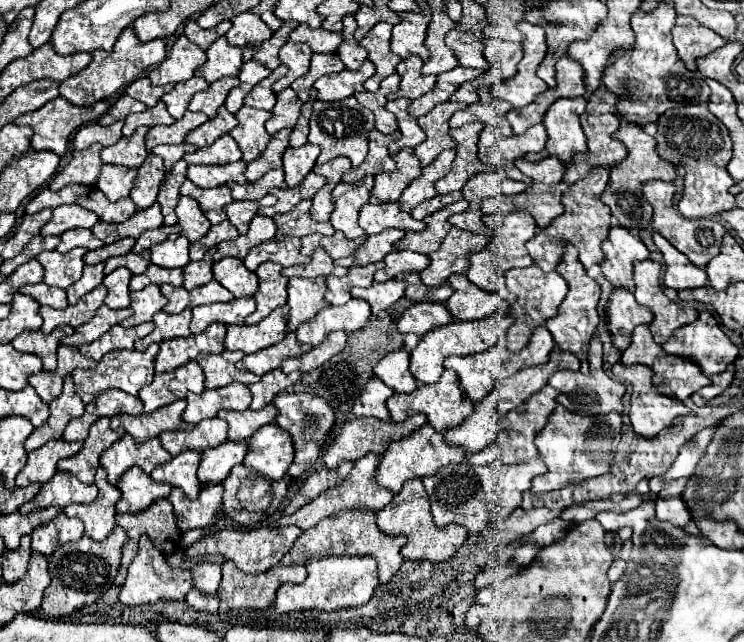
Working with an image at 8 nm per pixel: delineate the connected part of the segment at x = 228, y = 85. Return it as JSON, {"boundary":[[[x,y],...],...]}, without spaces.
{"boundary":[[[220,78],[210,84],[206,92],[198,92],[192,96],[188,110],[192,112],[204,112],[208,118],[216,118],[216,110],[224,104],[228,92],[236,88],[240,82],[238,78]]]}

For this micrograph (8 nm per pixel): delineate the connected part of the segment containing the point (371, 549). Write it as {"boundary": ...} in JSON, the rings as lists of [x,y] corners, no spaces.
{"boundary":[[[350,510],[350,512],[338,512],[330,518],[320,520],[312,530],[302,532],[292,550],[280,560],[282,566],[294,566],[294,564],[308,564],[312,558],[326,558],[326,556],[374,556],[378,560],[378,578],[380,584],[386,584],[402,566],[404,558],[400,554],[400,548],[406,544],[404,536],[388,536],[376,526],[374,514]]]}

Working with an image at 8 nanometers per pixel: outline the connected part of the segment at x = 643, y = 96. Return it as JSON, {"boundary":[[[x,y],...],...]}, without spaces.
{"boundary":[[[664,4],[648,14],[636,10],[632,16],[636,42],[630,52],[620,52],[620,56],[616,56],[616,62],[606,70],[602,78],[604,86],[620,96],[620,116],[642,128],[650,122],[656,122],[658,116],[672,106],[706,104],[710,98],[710,88],[706,80],[698,72],[688,70],[676,54],[670,34],[674,28],[674,20],[676,12]]]}

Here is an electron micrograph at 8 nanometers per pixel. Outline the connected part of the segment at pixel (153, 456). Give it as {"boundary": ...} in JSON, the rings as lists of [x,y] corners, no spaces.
{"boundary":[[[128,434],[118,440],[114,446],[110,446],[102,458],[100,458],[100,466],[106,468],[108,472],[108,482],[110,484],[118,484],[120,476],[130,470],[132,466],[140,466],[146,474],[150,474],[156,466],[170,462],[172,456],[162,448],[158,438],[152,438],[144,444],[136,444]]]}

